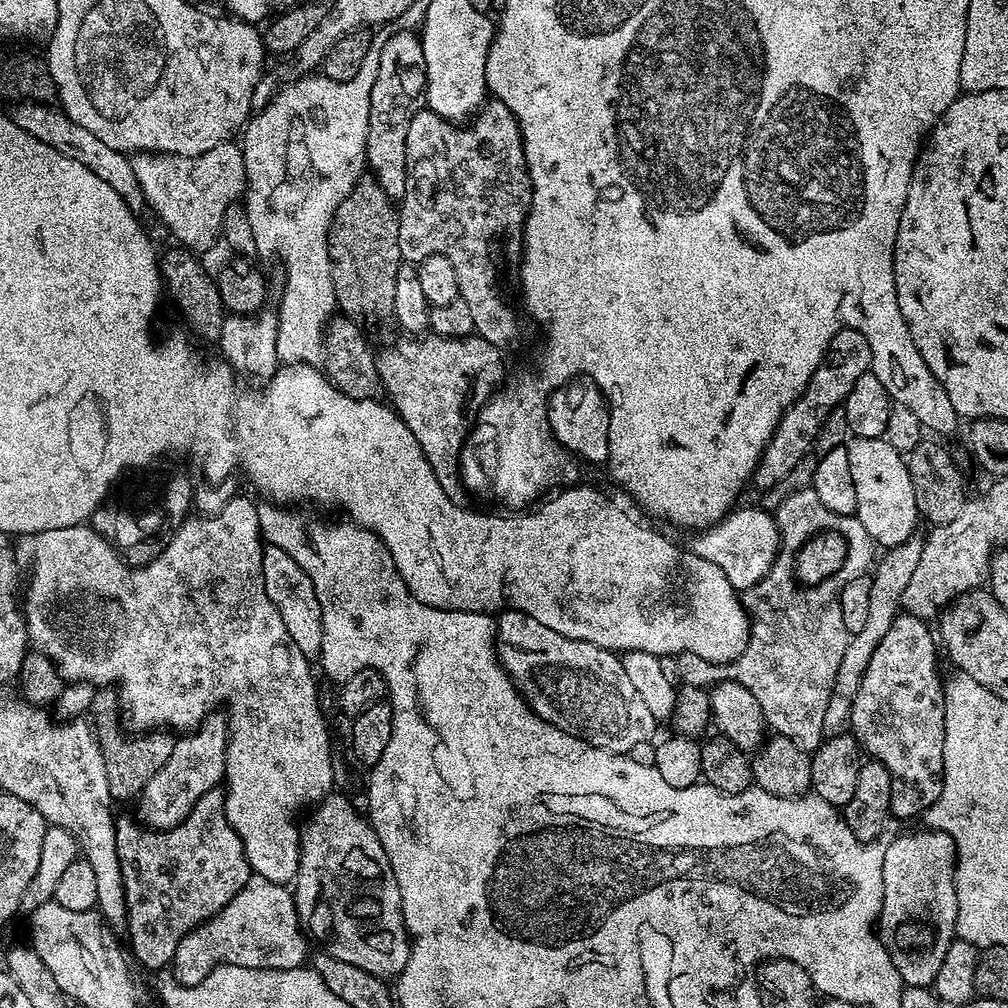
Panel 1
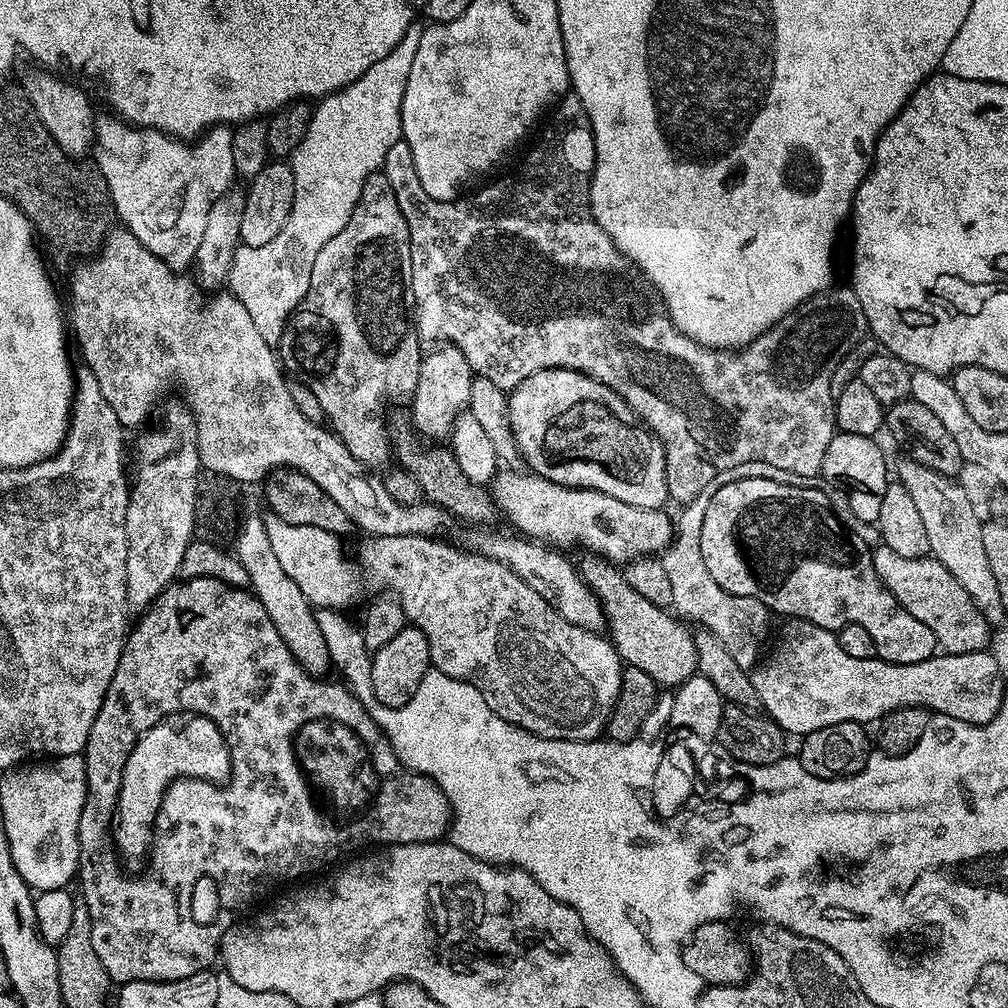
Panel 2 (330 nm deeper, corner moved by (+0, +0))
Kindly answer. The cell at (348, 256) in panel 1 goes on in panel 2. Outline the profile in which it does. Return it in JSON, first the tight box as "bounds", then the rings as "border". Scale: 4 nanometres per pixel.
{"bounds":[391,419,498,526],"border":[[[407,419],[400,420],[396,424],[396,432],[391,433],[391,443],[394,445],[394,456],[400,459],[399,467],[409,472],[422,486],[424,500],[430,504],[436,504],[447,512],[449,517],[465,520],[468,524],[480,524],[476,526],[492,526],[498,520],[498,509],[491,495],[481,485],[472,484],[464,474],[462,468],[454,458],[451,450],[444,446],[432,446],[429,452],[420,449],[421,441],[417,433],[410,427]]]}

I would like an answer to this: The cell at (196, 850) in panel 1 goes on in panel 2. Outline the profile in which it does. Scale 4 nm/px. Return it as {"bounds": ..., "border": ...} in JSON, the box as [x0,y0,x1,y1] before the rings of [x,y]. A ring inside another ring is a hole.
{"bounds":[78,578,452,985],"border":[[[194,578],[193,580],[181,579],[179,582],[173,582],[169,584],[168,588],[157,597],[152,604],[149,604],[147,608],[143,609],[140,621],[133,623],[131,625],[130,631],[124,642],[124,649],[120,651],[120,657],[118,658],[118,666],[116,667],[116,673],[114,678],[111,679],[110,686],[107,688],[107,692],[104,695],[102,706],[99,708],[98,714],[95,716],[94,724],[90,728],[90,734],[87,735],[86,746],[83,750],[84,757],[84,766],[86,768],[86,782],[87,782],[87,792],[86,792],[86,802],[83,803],[83,810],[81,817],[78,822],[78,840],[79,840],[79,862],[80,867],[78,869],[78,884],[80,880],[80,892],[82,895],[82,903],[88,907],[90,910],[90,922],[92,923],[92,937],[94,938],[94,950],[98,953],[98,958],[102,961],[102,966],[106,966],[106,974],[108,975],[109,981],[115,982],[117,985],[129,984],[130,982],[138,982],[139,980],[181,980],[182,978],[190,978],[194,974],[203,972],[205,970],[211,969],[213,967],[212,963],[215,965],[218,960],[218,953],[215,952],[212,948],[208,946],[200,946],[200,948],[194,948],[190,944],[190,932],[196,932],[192,924],[188,924],[184,920],[184,924],[180,924],[182,930],[174,930],[174,910],[186,910],[186,902],[188,902],[188,896],[190,896],[190,883],[192,884],[192,894],[202,894],[202,896],[230,896],[230,900],[236,900],[238,904],[240,902],[248,902],[248,909],[252,910],[260,904],[259,900],[263,898],[267,892],[275,893],[276,887],[279,884],[288,884],[291,885],[293,882],[291,880],[296,880],[299,876],[304,876],[307,872],[312,872],[315,868],[320,868],[323,864],[328,864],[331,860],[339,861],[340,855],[343,852],[352,852],[355,853],[357,850],[355,848],[360,848],[363,844],[372,844],[368,846],[387,846],[389,844],[426,844],[429,842],[443,841],[445,837],[449,835],[450,825],[452,822],[452,807],[450,802],[446,798],[446,794],[442,794],[442,790],[437,786],[435,782],[431,780],[429,776],[421,776],[414,772],[409,772],[403,764],[400,763],[400,760],[394,754],[394,750],[390,746],[390,742],[384,736],[384,731],[376,725],[376,722],[370,718],[370,714],[364,708],[363,702],[353,694],[351,688],[345,686],[343,683],[335,684],[334,681],[328,680],[329,678],[321,678],[319,676],[309,676],[308,672],[304,667],[302,667],[299,662],[290,654],[290,650],[284,642],[282,642],[282,636],[278,634],[278,630],[274,630],[274,622],[270,622],[270,614],[266,614],[266,610],[262,606],[260,599],[252,595],[251,591],[234,588],[222,582],[221,580],[215,580],[214,578]],[[171,712],[184,712],[183,714],[199,714],[201,716],[207,716],[209,719],[213,720],[216,723],[218,730],[224,735],[225,742],[228,744],[229,754],[232,760],[232,771],[229,778],[221,784],[207,782],[205,780],[197,780],[195,778],[184,778],[175,780],[175,782],[169,785],[167,791],[163,796],[163,800],[159,807],[159,811],[154,820],[154,828],[152,830],[152,840],[145,843],[145,858],[143,862],[143,867],[137,865],[132,865],[130,863],[121,863],[124,858],[124,854],[116,851],[115,838],[112,833],[112,827],[114,824],[114,815],[116,813],[116,806],[118,802],[119,790],[121,788],[121,776],[122,776],[122,766],[123,761],[120,758],[125,758],[133,750],[134,745],[139,739],[140,735],[143,732],[146,732],[150,728],[154,727],[159,723],[163,723],[165,718],[171,717],[168,716]]]}

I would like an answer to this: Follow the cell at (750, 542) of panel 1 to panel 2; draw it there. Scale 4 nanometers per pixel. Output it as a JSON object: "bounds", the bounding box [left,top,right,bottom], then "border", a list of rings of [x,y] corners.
{"bounds":[490,470,674,562],"border":[[[528,470],[497,471],[490,495],[499,515],[513,524],[517,533],[539,540],[557,550],[569,550],[576,543],[609,562],[629,562],[645,554],[660,554],[672,541],[674,520],[659,508],[639,508],[618,502],[610,494],[589,488],[567,488]]]}

